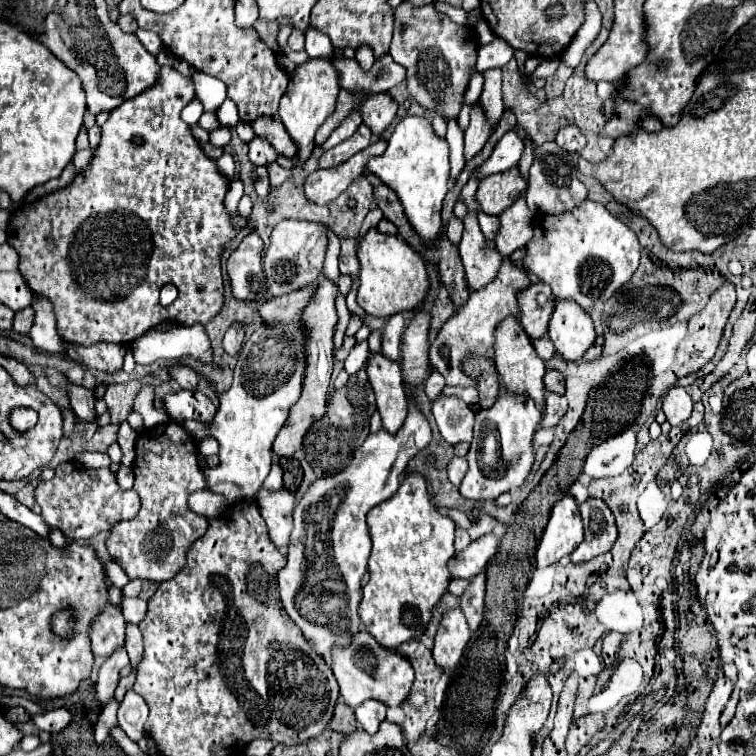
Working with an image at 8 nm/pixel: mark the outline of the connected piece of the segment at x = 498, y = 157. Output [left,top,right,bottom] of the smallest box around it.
[471,131,525,179]

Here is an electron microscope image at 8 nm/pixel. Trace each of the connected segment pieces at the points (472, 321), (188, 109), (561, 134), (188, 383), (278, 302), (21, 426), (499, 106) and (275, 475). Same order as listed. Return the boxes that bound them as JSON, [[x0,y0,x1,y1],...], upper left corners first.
[[431,257,529,387],[181,97,204,126],[555,125,585,153],[167,365,199,391],[259,287,315,323],[9,407,38,432],[479,68,505,121],[263,463,283,491]]

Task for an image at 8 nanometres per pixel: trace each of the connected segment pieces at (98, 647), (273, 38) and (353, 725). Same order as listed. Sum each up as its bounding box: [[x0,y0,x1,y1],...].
[[91,605,125,657],[255,19,279,49],[331,703,357,733]]

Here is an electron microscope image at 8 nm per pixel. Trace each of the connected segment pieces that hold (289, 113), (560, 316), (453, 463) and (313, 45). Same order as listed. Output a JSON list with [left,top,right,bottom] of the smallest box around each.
[[279,59,341,161],[547,299,595,361],[447,457,467,485],[305,25,333,57]]

